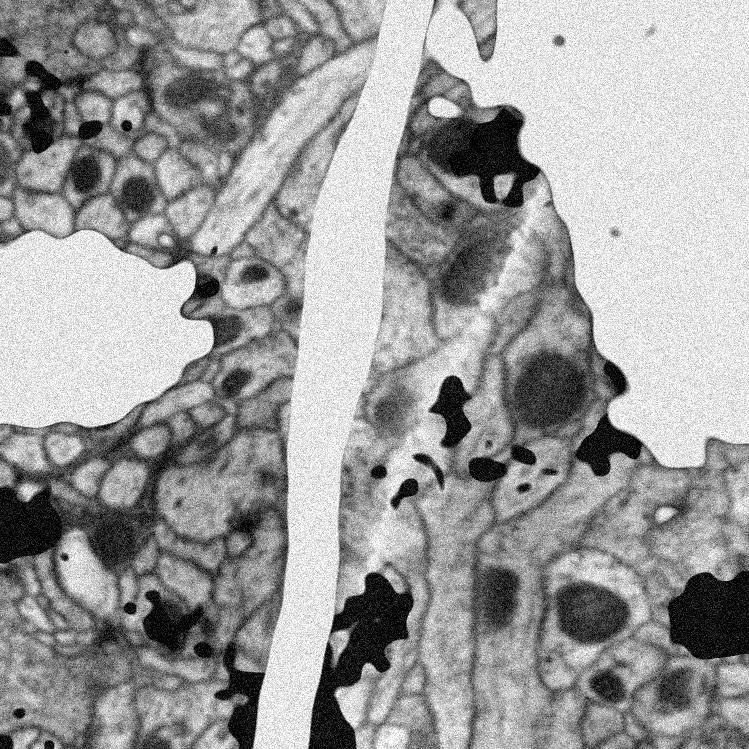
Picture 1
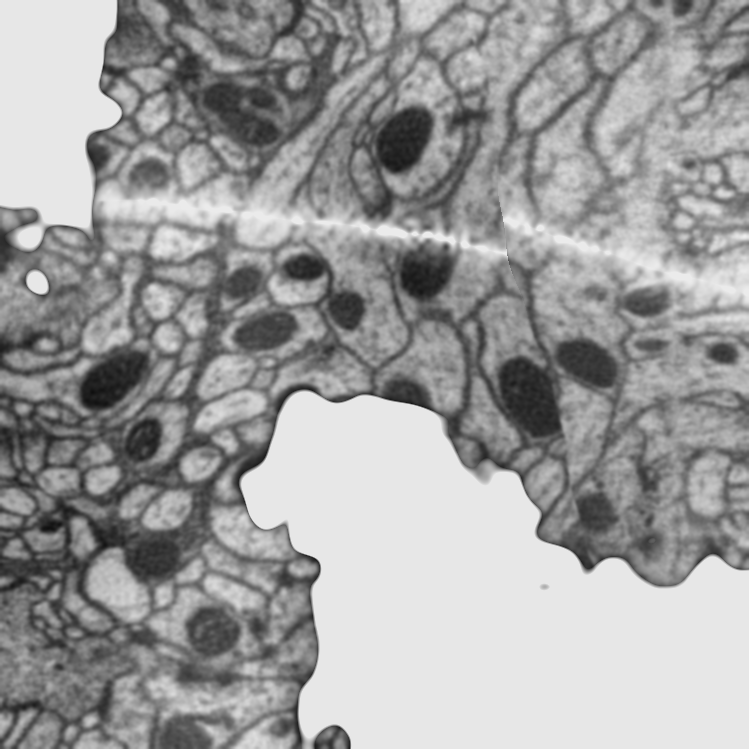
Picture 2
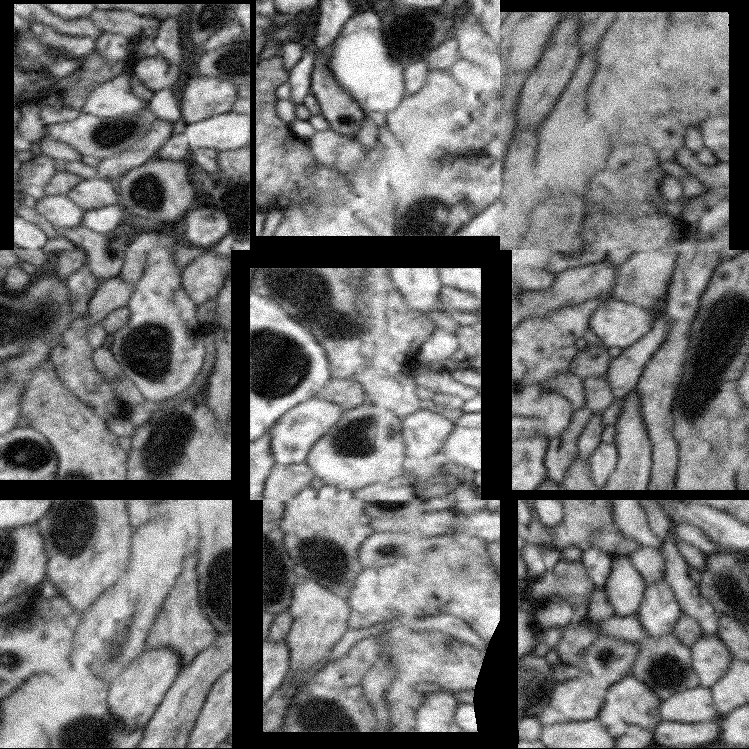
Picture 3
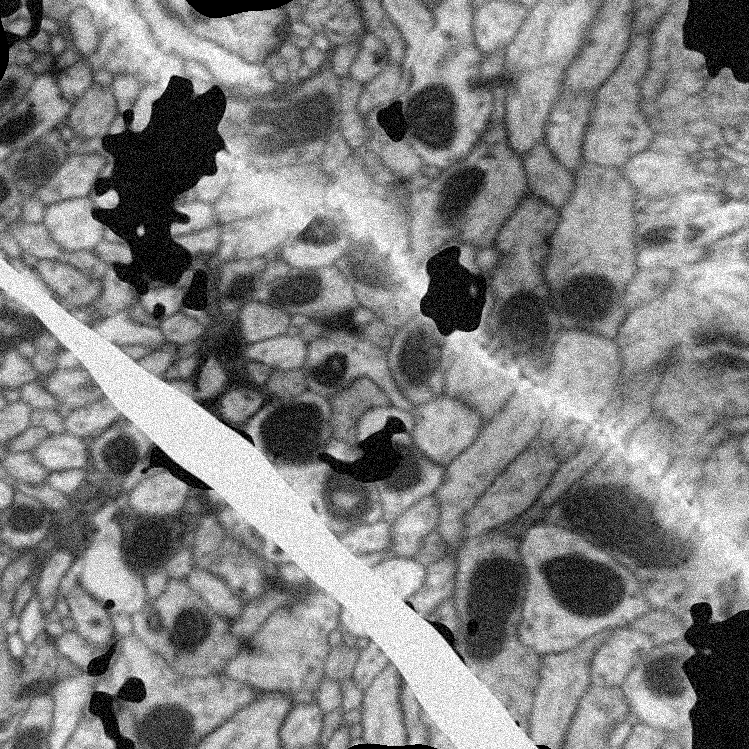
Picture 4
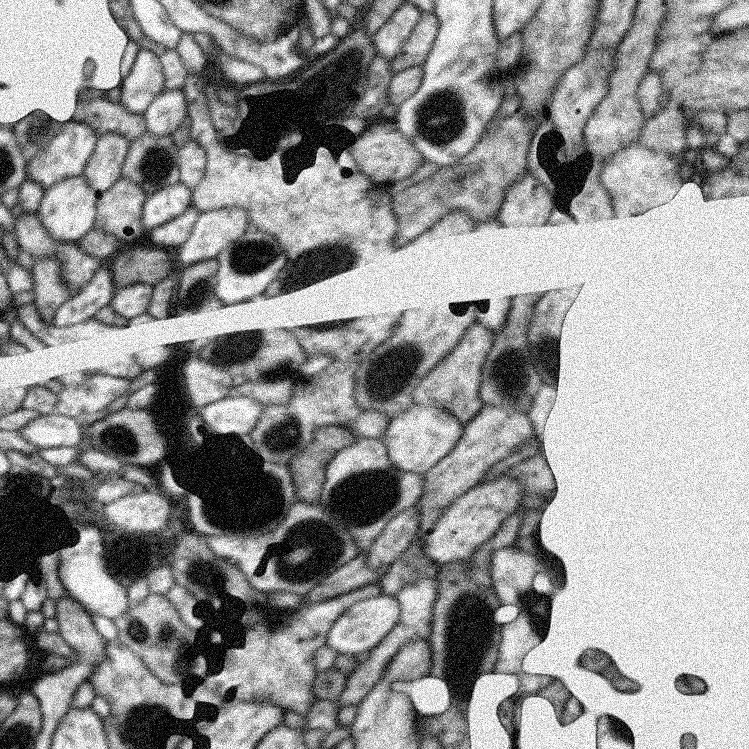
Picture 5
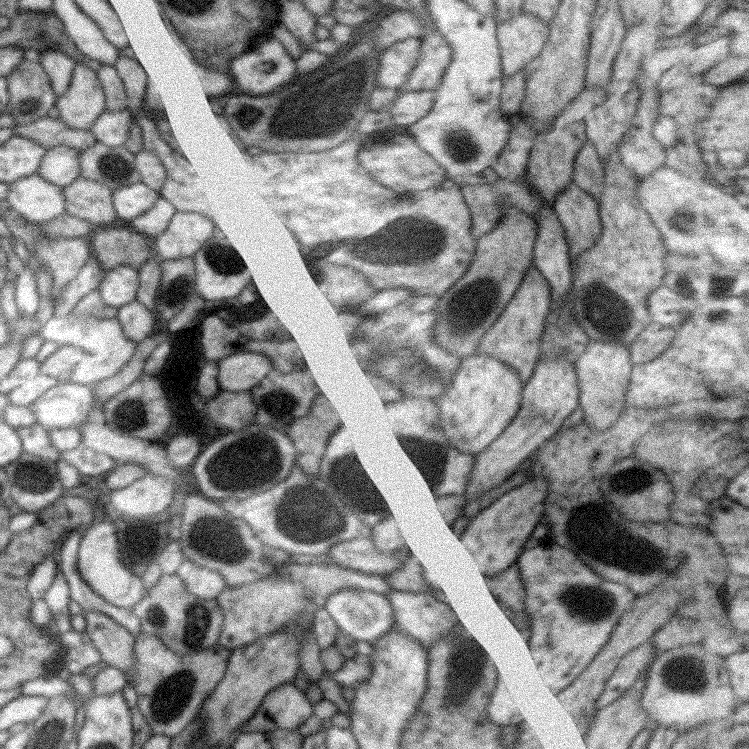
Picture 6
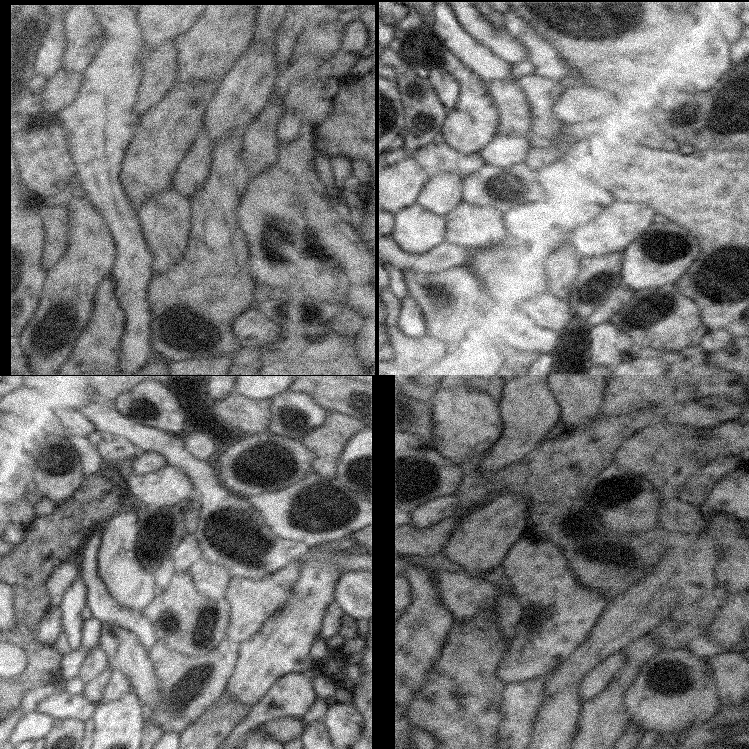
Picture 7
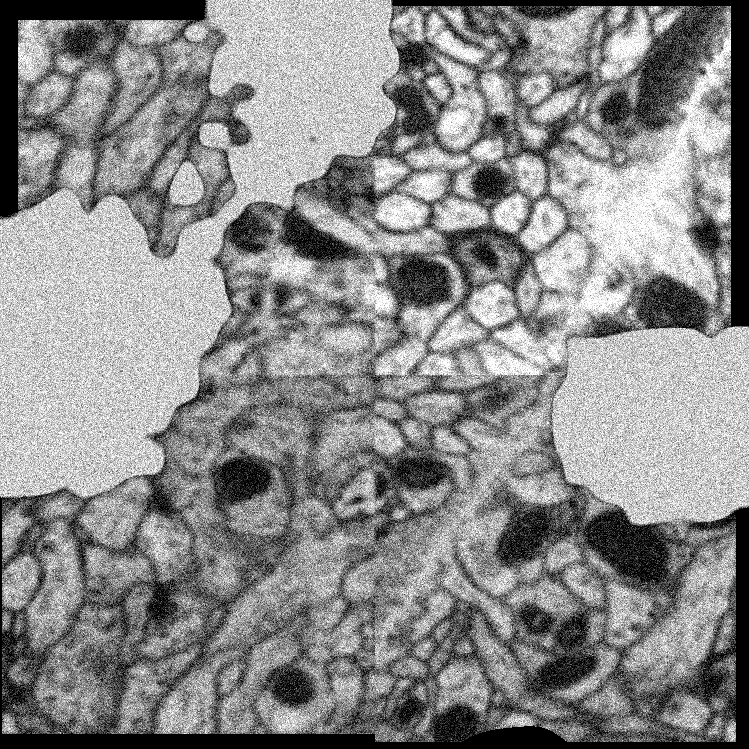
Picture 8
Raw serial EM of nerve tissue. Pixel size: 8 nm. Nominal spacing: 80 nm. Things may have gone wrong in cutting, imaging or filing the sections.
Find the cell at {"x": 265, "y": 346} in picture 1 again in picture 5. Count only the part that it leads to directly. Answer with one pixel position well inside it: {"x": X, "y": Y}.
{"x": 325, "y": 398}

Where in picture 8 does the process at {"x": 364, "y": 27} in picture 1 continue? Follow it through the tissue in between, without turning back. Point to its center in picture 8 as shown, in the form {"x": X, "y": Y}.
{"x": 36, "y": 61}

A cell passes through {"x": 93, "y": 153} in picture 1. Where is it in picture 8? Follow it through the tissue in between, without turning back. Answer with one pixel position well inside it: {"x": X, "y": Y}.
{"x": 427, "y": 185}

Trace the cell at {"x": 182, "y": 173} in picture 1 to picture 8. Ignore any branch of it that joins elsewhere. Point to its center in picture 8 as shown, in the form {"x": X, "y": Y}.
{"x": 531, "y": 171}

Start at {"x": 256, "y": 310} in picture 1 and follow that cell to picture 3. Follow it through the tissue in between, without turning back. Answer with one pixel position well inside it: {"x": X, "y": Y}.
{"x": 0, "y": 566}

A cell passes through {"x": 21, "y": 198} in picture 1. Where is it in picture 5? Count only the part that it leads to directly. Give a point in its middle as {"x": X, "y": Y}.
{"x": 73, "y": 211}

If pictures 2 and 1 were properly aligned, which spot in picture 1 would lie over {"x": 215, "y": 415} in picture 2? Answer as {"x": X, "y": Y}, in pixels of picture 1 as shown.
{"x": 172, "y": 400}

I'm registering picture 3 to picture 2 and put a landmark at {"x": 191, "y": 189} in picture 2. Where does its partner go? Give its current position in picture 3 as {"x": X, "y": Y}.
{"x": 713, "y": 683}

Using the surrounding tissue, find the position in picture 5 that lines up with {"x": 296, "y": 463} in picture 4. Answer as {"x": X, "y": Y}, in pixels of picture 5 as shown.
{"x": 245, "y": 531}

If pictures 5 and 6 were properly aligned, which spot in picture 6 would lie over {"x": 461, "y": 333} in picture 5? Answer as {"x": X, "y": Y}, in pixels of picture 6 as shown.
{"x": 522, "y": 282}

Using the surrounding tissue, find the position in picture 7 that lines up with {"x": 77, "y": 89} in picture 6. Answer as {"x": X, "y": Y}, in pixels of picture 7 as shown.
{"x": 466, "y": 109}

